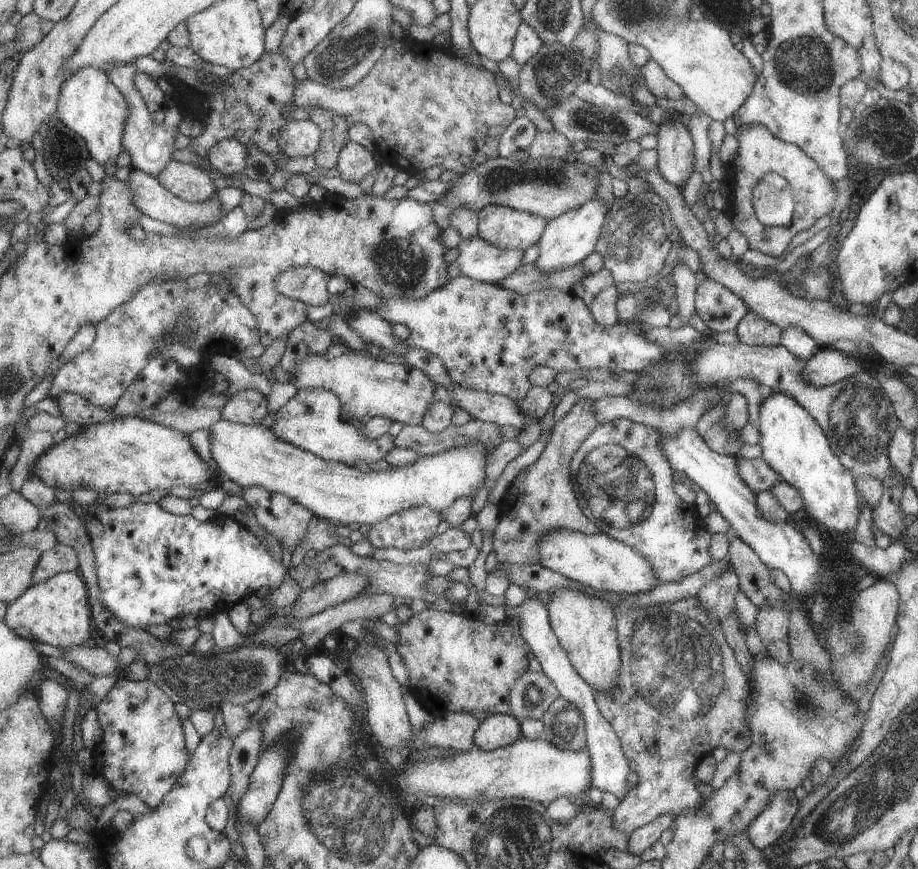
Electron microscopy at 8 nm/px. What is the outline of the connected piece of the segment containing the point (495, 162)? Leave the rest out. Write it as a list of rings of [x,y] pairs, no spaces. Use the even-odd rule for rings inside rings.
[[[495,157],[487,159],[485,162],[471,168],[461,176],[457,181],[443,193],[438,200],[430,205],[432,216],[435,218],[436,224],[443,231],[450,224],[453,212],[457,210],[457,206],[465,206],[467,210],[478,213],[480,208],[489,205],[499,205],[509,207],[521,212],[539,216],[546,222],[551,218],[557,218],[559,214],[572,210],[584,204],[589,198],[594,198],[595,190],[597,190],[597,182],[589,176],[585,176],[583,168],[577,168],[574,162],[567,162],[565,157],[539,157],[536,159],[513,160],[513,158]]]

